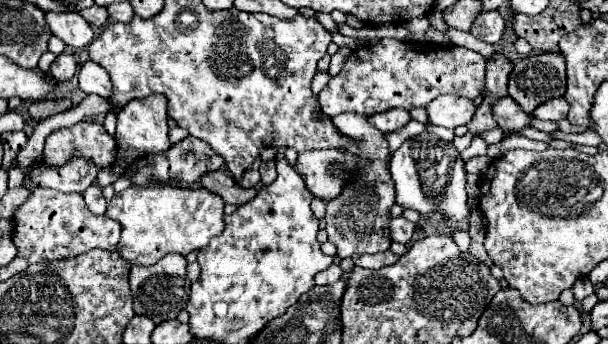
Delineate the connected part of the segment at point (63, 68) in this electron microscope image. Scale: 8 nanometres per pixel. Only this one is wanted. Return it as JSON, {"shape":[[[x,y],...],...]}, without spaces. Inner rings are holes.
{"shape":[[[62,52],[50,66],[50,74],[56,78],[56,80],[70,80],[74,74],[76,74],[76,68],[78,68],[78,62],[76,58],[70,54],[70,52]]]}

